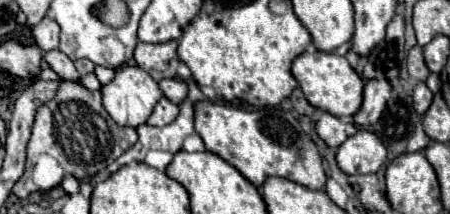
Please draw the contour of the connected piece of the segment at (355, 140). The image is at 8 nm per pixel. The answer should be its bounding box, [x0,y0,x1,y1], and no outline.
[337,129,387,173]

